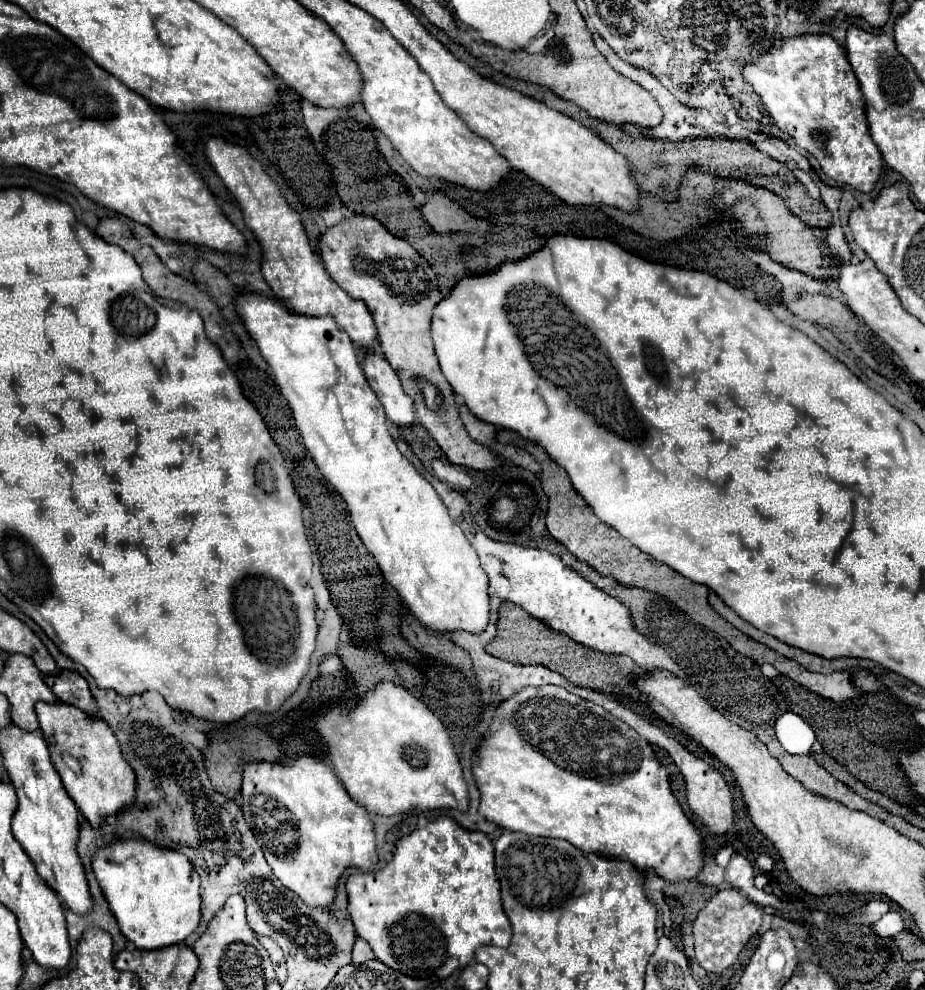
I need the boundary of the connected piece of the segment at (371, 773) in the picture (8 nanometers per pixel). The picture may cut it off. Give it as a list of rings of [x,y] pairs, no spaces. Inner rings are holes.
[[[380,682],[372,692],[364,696],[364,702],[356,704],[354,708],[334,706],[326,710],[326,714],[318,720],[316,730],[326,740],[334,772],[342,778],[348,794],[356,802],[364,804],[370,814],[396,816],[442,808],[454,808],[460,812],[468,810],[468,784],[464,780],[462,766],[454,752],[448,730],[444,730],[444,724],[422,700],[418,700],[404,688],[392,682]]]

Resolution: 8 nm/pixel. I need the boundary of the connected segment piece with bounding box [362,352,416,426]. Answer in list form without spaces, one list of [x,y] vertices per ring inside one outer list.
[[[368,352],[366,360],[362,362],[362,368],[370,388],[376,392],[378,400],[382,402],[388,420],[394,426],[414,426],[416,424],[414,402],[402,390],[396,372],[392,372],[392,366],[384,360],[384,356]]]

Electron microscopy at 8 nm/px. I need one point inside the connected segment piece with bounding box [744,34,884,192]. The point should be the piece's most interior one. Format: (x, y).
(808, 87)

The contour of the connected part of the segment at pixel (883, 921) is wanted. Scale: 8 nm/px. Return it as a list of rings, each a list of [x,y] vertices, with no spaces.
[[[890,910],[888,914],[884,914],[880,920],[876,920],[872,924],[872,932],[878,936],[878,938],[892,938],[896,936],[898,932],[904,930],[904,922],[902,922],[902,916],[894,910]]]

